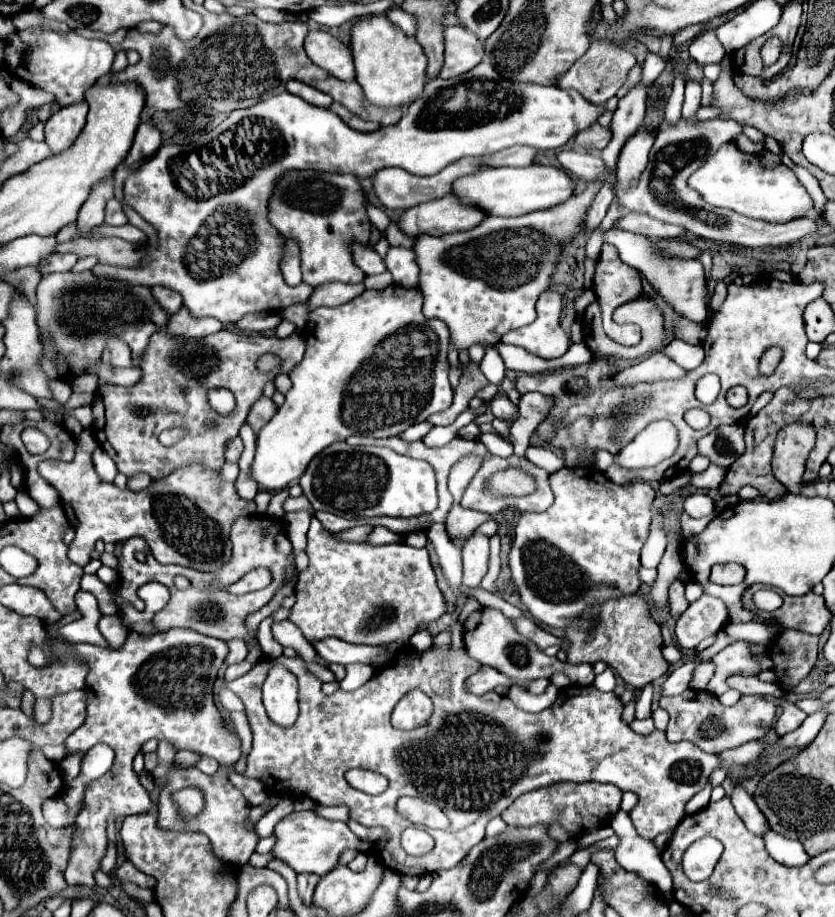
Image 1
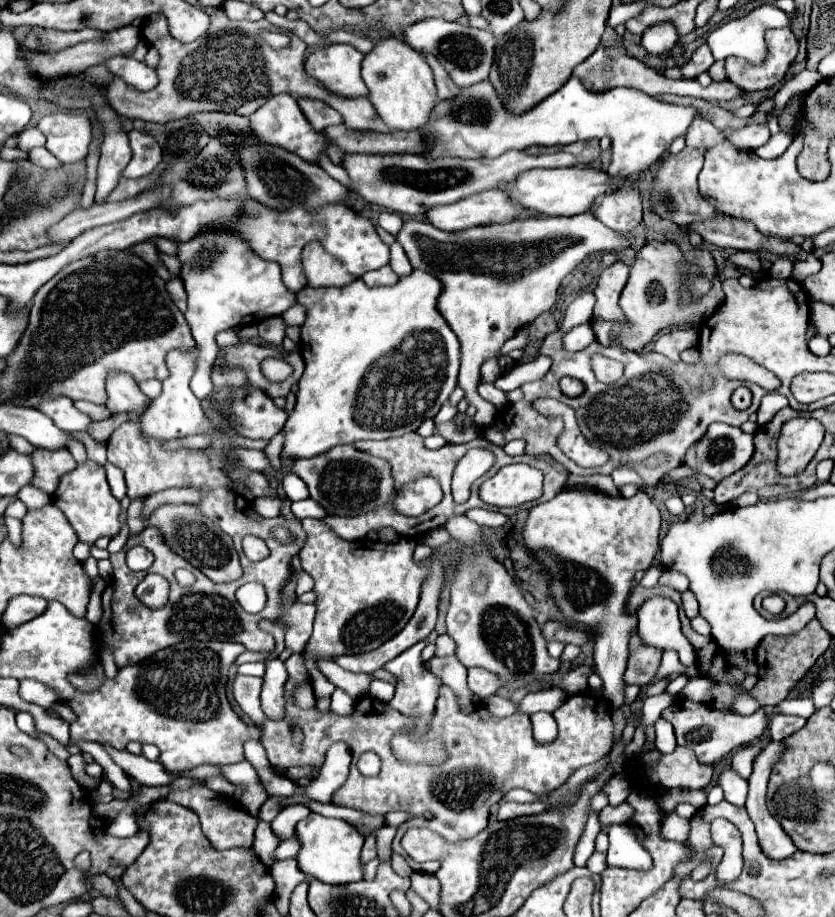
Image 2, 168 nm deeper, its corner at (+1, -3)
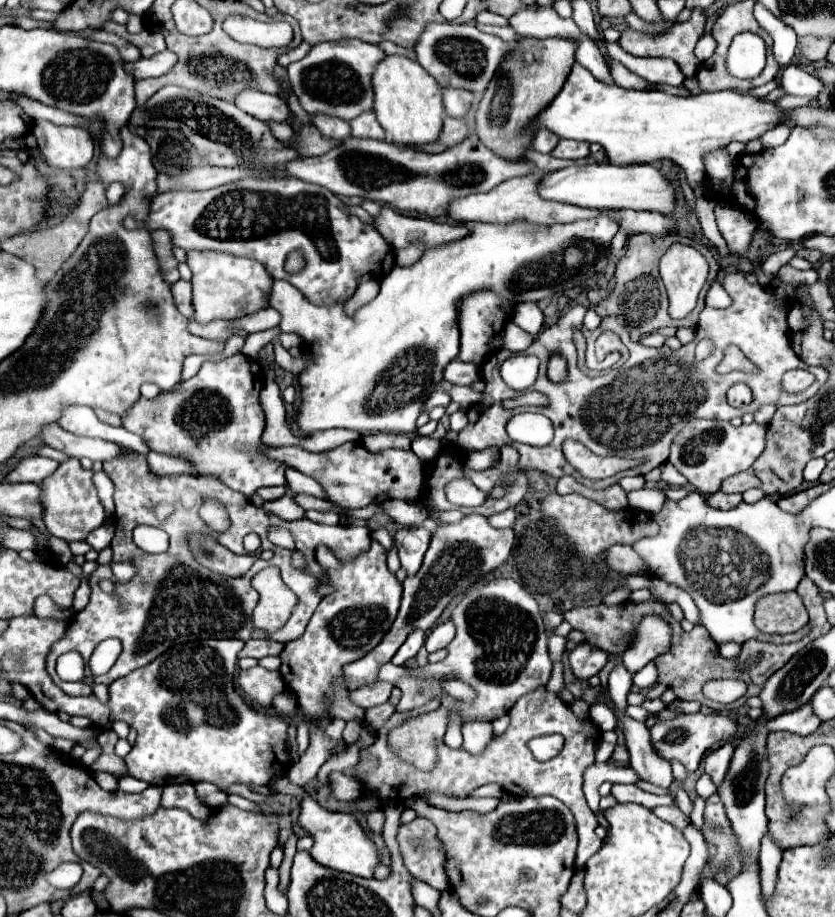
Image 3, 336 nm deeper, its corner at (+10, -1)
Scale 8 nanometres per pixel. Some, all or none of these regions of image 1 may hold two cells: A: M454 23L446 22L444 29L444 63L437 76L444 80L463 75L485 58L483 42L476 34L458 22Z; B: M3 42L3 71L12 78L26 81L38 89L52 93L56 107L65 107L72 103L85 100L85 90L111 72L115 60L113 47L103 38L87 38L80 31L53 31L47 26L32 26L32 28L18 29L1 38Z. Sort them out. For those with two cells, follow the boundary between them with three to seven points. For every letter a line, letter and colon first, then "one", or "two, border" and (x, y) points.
A: one
B: one

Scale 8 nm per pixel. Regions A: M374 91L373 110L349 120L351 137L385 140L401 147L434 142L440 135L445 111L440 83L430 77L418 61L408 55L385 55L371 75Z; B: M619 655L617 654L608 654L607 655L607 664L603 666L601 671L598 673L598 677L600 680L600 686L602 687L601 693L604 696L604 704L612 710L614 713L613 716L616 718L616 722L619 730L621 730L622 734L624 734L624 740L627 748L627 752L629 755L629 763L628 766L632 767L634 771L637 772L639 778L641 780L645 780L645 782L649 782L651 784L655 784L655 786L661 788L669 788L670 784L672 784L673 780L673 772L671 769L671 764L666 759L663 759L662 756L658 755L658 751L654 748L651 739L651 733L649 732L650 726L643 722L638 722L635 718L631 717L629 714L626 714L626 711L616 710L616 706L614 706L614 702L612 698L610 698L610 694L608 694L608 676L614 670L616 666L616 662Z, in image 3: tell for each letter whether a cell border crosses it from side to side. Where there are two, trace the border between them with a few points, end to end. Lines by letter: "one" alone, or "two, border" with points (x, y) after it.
A: two, border (373, 110), (374, 116), (385, 134), (385, 139)
B: one

